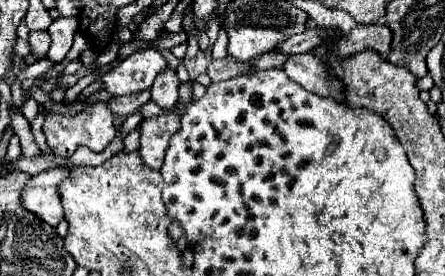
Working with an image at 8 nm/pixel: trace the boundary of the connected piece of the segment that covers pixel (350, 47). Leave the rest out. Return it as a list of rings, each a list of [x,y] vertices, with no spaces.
[[[362,24],[356,26],[350,34],[344,36],[344,40],[336,42],[332,50],[338,56],[350,56],[360,50],[378,50],[382,58],[388,58],[392,50],[392,30],[388,26],[374,26],[374,24]]]

